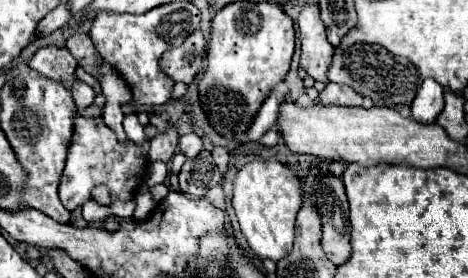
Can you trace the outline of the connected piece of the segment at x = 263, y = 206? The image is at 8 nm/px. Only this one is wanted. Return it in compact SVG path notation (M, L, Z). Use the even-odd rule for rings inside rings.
M254 160L244 164L234 178L232 206L240 222L240 230L248 240L248 248L260 260L282 260L292 250L294 222L302 206L300 180L278 160Z

